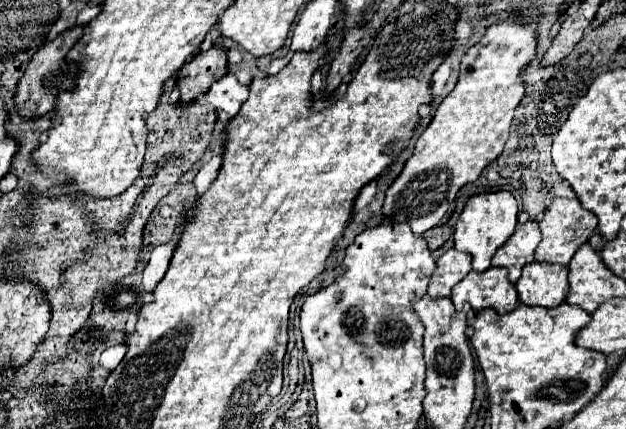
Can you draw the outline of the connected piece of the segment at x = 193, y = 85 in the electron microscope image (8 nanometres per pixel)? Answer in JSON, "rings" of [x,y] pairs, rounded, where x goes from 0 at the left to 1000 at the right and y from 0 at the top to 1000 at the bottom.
{"rings":[[[353,110],[315,124],[283,170],[283,203],[289,217],[286,240],[308,240],[318,221],[331,217],[334,203],[363,170],[363,124]]]}

